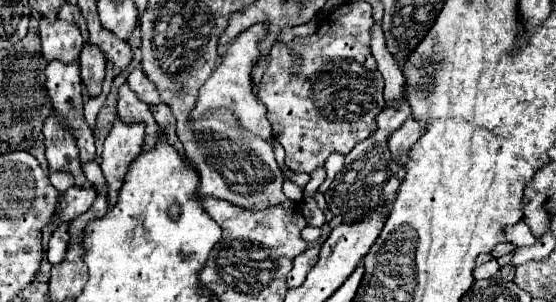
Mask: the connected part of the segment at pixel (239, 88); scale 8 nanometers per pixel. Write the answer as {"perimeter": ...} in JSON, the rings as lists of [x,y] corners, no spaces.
{"perimeter":[[[255,24],[249,30],[241,32],[237,38],[231,40],[231,44],[227,46],[227,52],[221,56],[219,66],[215,68],[215,72],[211,74],[211,78],[201,86],[199,90],[199,100],[195,110],[191,112],[191,116],[197,120],[207,112],[213,112],[217,108],[229,108],[235,112],[235,116],[239,118],[239,122],[253,134],[257,134],[263,140],[271,138],[271,124],[265,116],[265,106],[259,102],[259,98],[253,92],[253,84],[251,84],[251,70],[255,66],[255,62],[259,60],[259,40],[265,38],[265,28],[267,24]]]}

